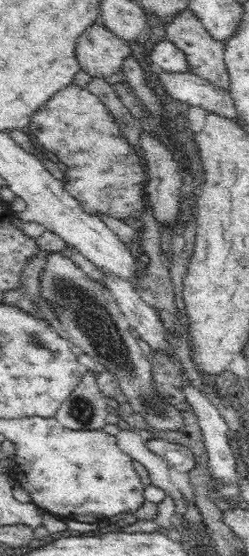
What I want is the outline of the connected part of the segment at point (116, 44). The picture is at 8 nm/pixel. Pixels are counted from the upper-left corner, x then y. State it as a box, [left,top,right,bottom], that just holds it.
[77,23,132,79]

